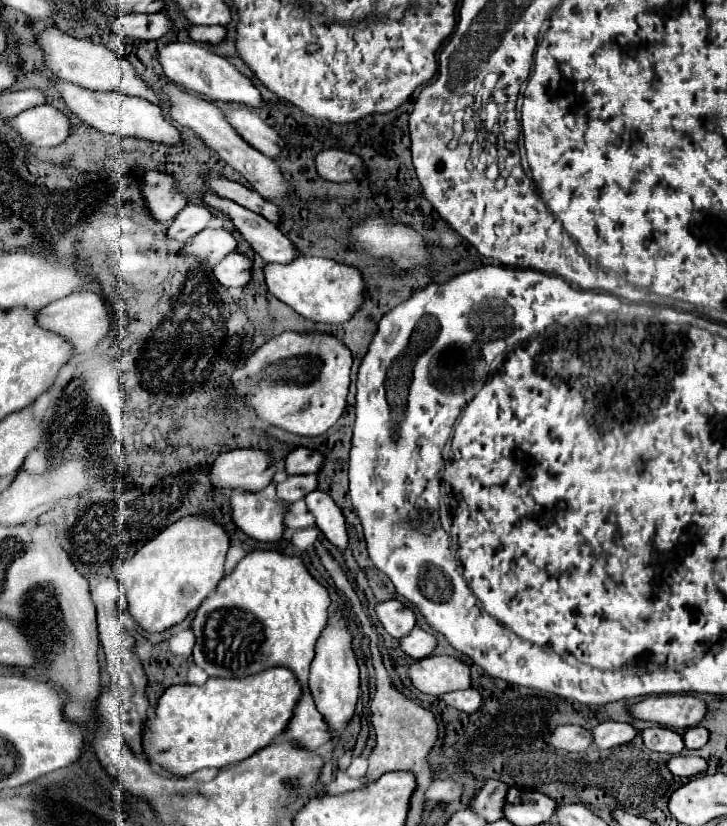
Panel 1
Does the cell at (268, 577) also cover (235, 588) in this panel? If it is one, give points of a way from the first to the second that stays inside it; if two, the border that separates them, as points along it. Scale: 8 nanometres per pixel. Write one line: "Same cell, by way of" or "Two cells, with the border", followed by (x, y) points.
Same cell, by way of (245, 577)

